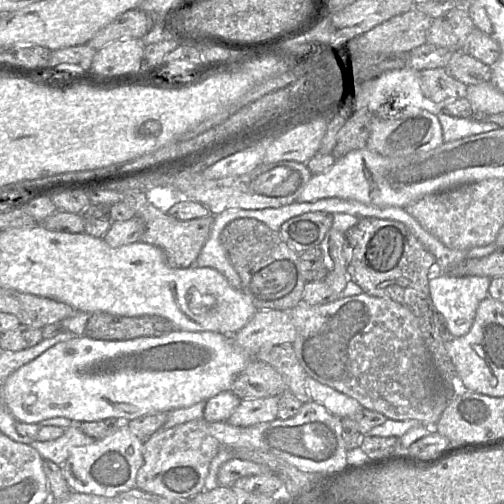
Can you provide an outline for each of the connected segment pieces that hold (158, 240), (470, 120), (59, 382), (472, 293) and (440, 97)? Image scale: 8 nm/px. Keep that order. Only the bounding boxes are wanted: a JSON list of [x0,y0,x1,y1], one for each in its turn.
[[121,190,213,268],[437,113,501,142],[1,328,250,424],[429,271,489,337],[420,67,468,102]]

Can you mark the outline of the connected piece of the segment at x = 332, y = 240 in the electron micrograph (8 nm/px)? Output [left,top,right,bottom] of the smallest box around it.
[321,229,351,273]

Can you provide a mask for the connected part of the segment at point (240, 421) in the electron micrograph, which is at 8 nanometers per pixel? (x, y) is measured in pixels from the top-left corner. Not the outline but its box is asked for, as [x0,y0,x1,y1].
[227,396,278,426]

